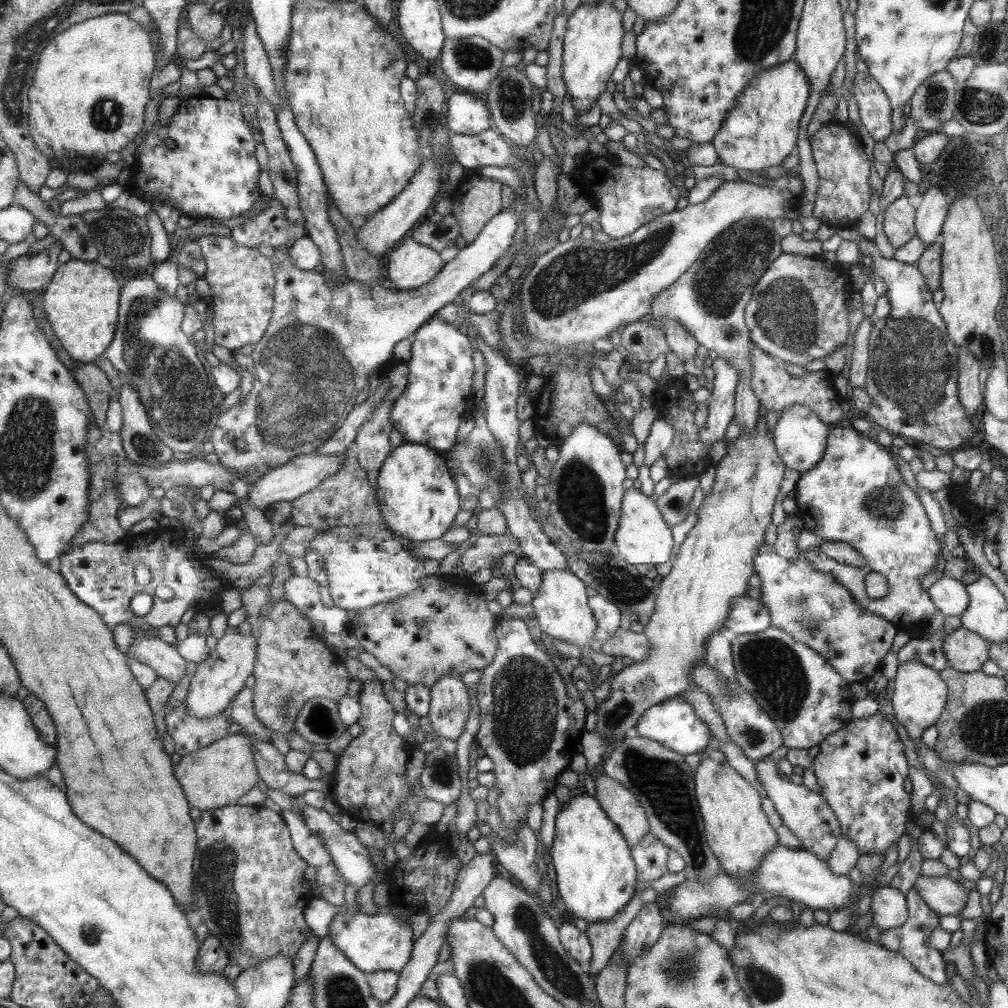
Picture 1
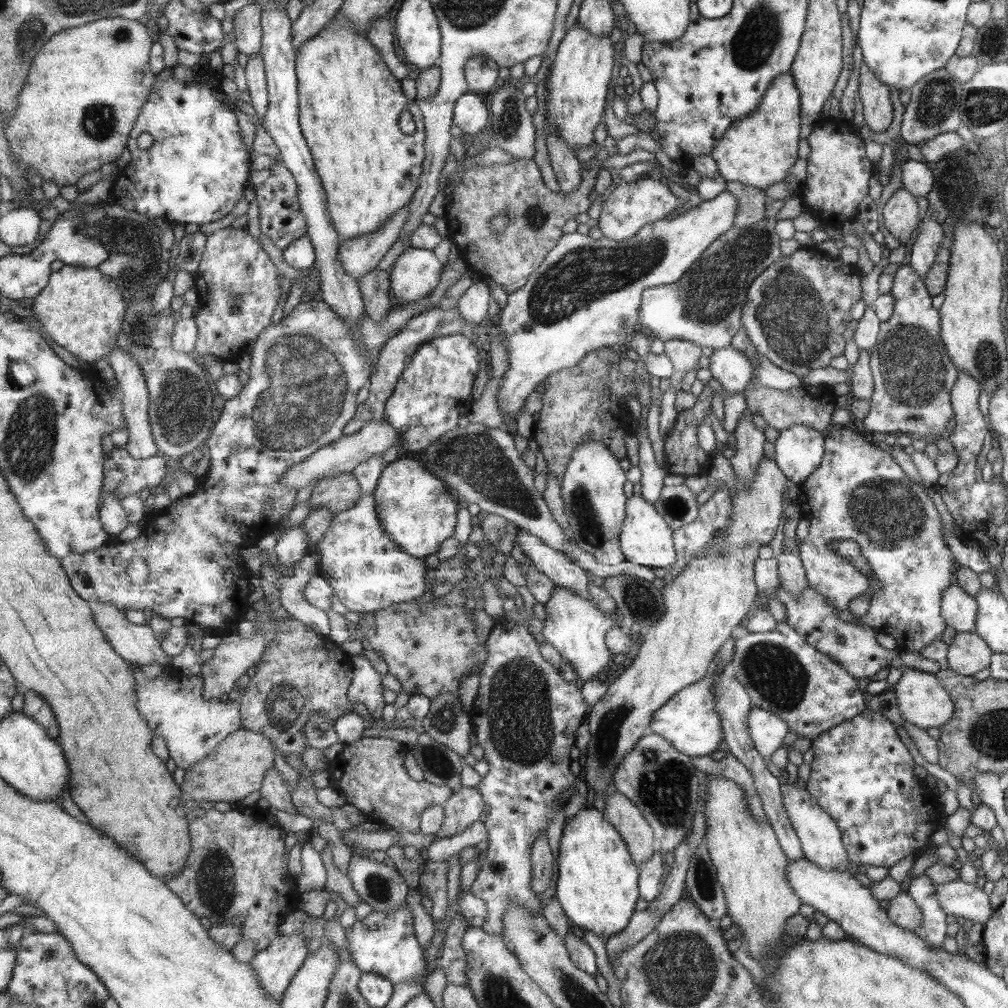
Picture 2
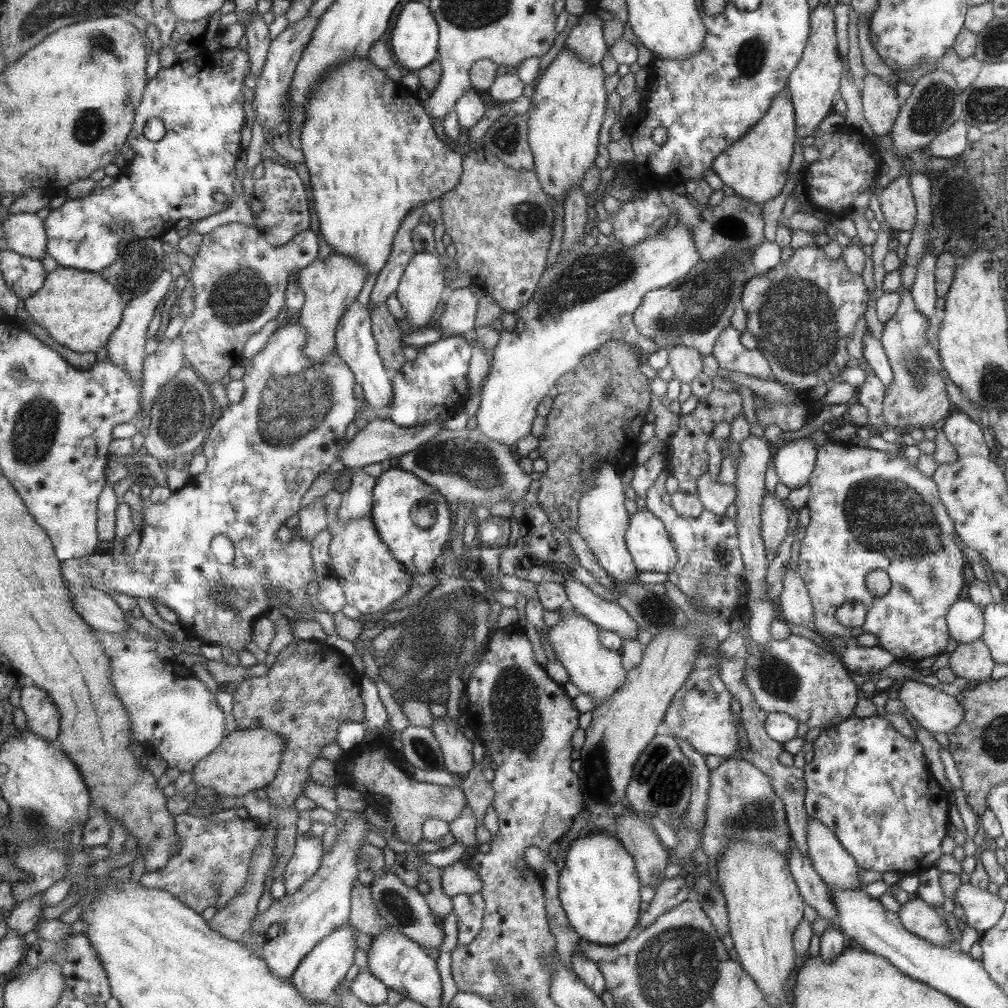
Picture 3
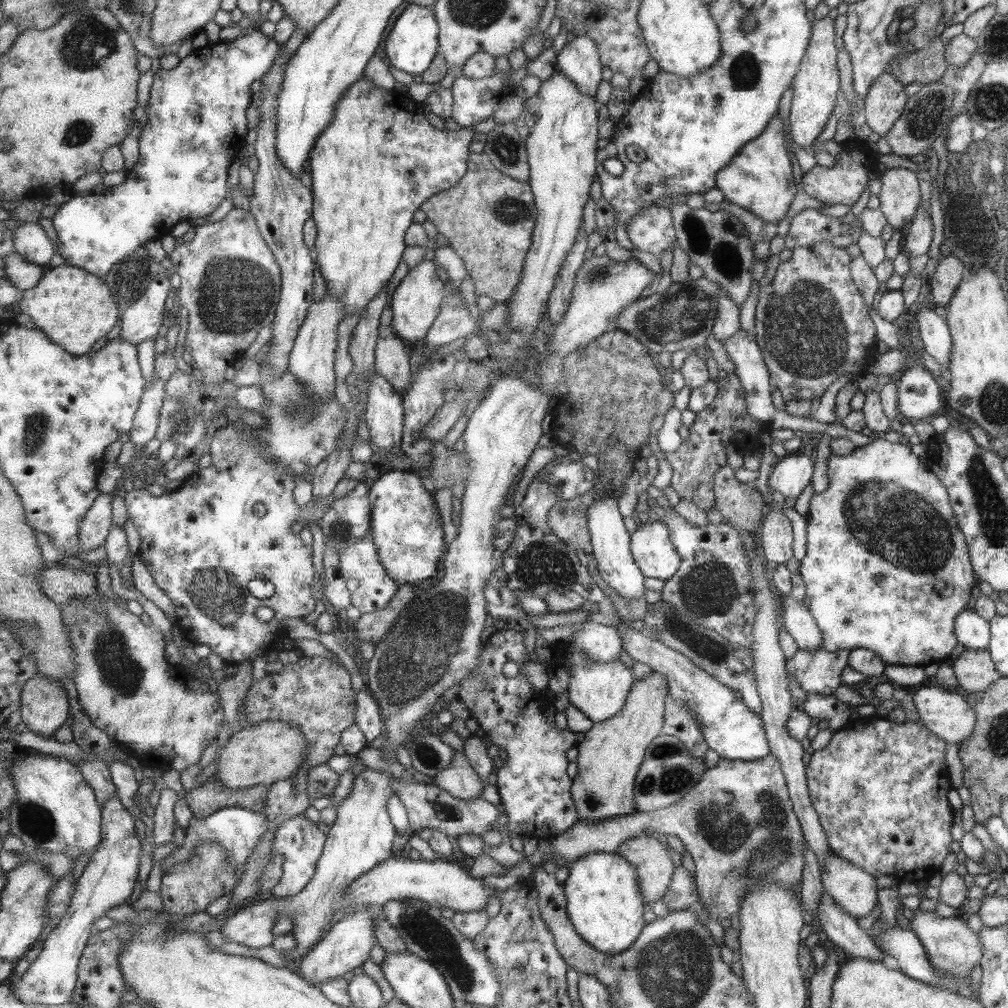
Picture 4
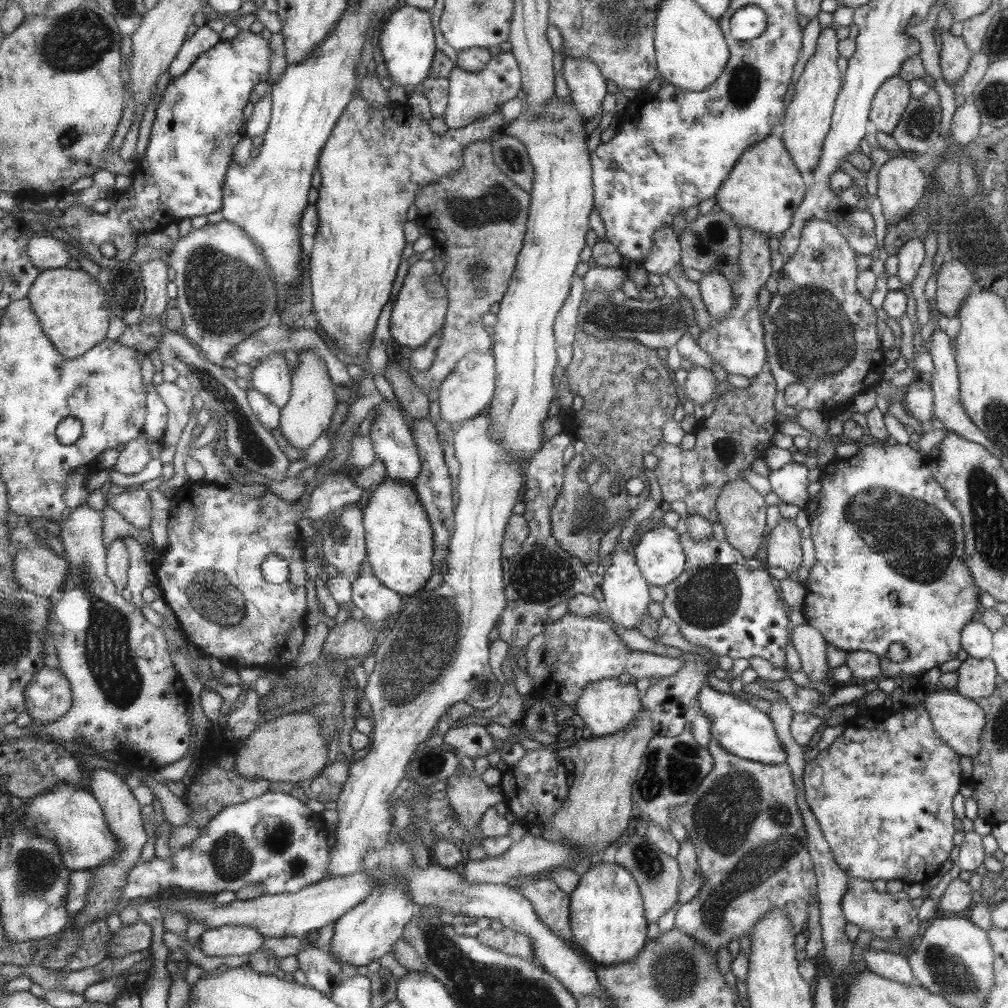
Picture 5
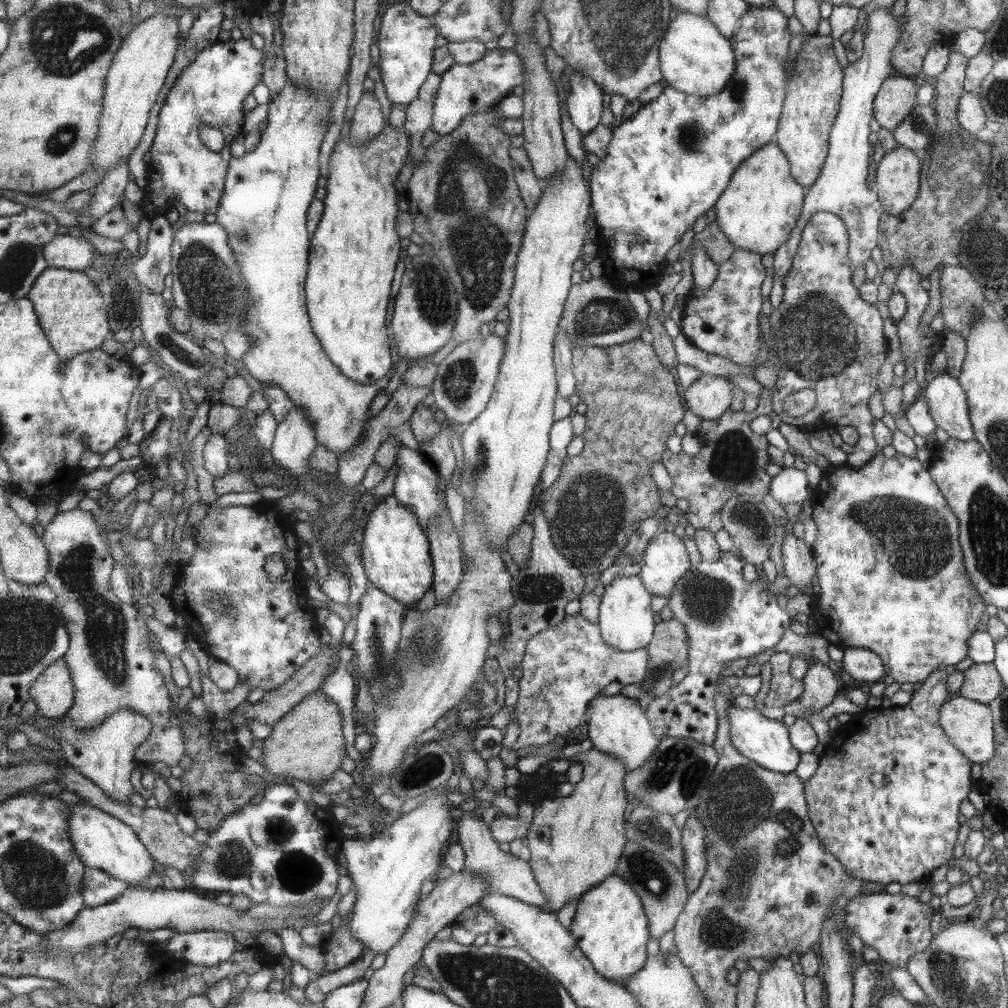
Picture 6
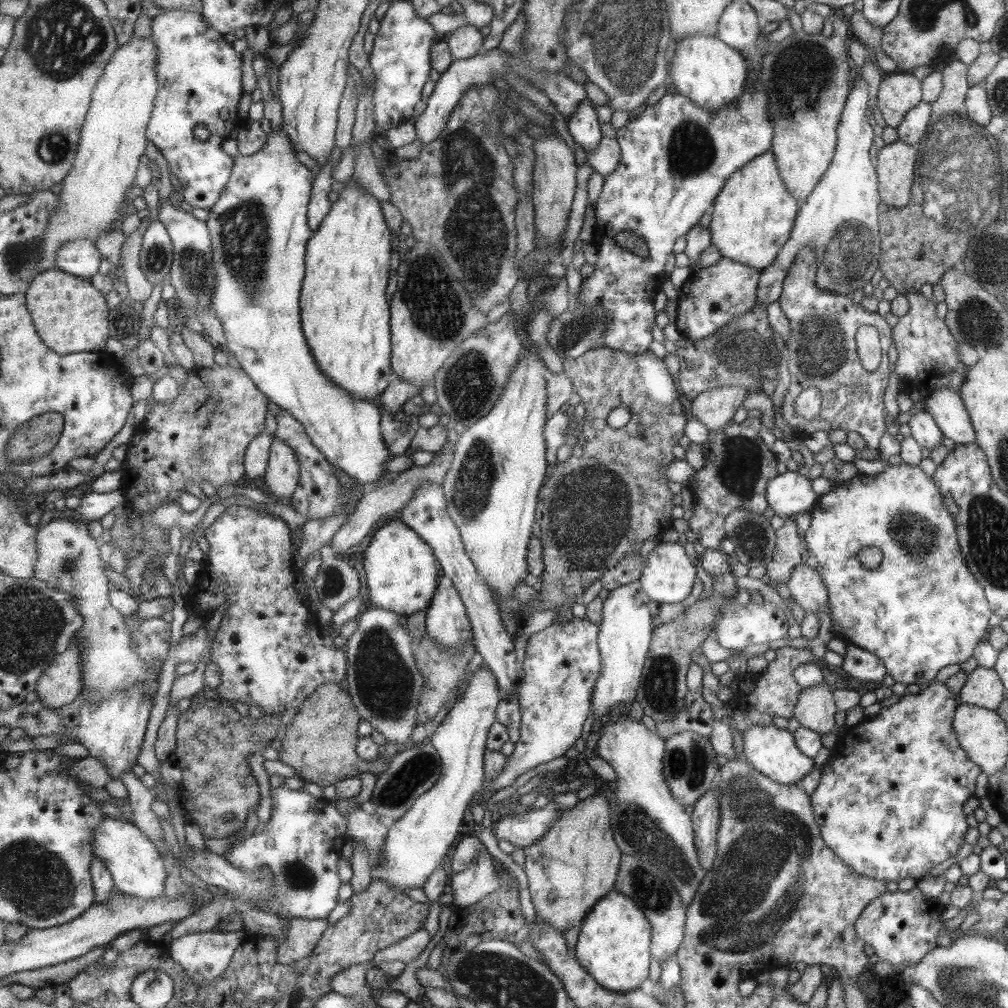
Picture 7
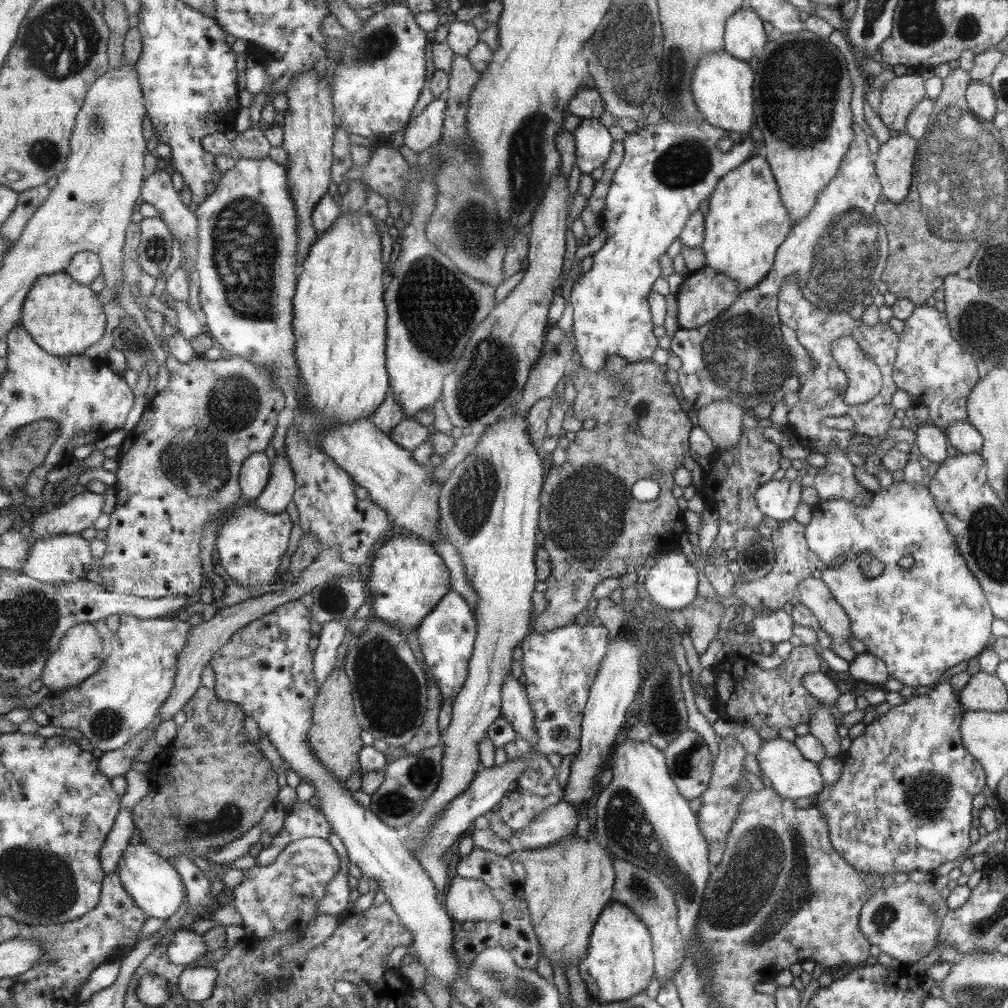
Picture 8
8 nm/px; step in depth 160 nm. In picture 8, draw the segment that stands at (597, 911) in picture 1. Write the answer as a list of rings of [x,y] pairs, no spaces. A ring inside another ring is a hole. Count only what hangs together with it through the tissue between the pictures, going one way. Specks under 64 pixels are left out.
[[[611,899],[603,908],[599,918],[595,920],[595,926],[590,932],[585,954],[582,959],[578,960],[577,964],[579,977],[583,980],[590,998],[604,1003],[612,1003],[627,1000],[632,996],[643,993],[645,986],[649,984],[649,980],[653,976],[654,954],[651,954],[652,942],[647,927],[639,922],[638,916],[635,916],[635,913],[631,912],[631,909],[625,905]]]

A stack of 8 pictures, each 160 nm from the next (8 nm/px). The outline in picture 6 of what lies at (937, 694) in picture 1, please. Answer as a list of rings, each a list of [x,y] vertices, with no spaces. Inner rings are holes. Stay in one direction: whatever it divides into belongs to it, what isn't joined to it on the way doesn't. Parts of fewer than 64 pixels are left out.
[[[961,695],[948,698],[939,707],[938,724],[941,725],[943,732],[949,737],[950,743],[959,749],[959,752],[971,762],[981,764],[993,756],[993,714],[990,712],[989,705],[969,700]]]

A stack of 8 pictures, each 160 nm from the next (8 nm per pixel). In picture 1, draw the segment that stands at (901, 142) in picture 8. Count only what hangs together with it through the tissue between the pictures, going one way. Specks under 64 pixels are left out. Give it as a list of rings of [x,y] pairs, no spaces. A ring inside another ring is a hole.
[[[902,194],[885,209],[881,227],[891,248],[901,248],[916,236],[913,232],[913,218],[916,212],[909,200]]]

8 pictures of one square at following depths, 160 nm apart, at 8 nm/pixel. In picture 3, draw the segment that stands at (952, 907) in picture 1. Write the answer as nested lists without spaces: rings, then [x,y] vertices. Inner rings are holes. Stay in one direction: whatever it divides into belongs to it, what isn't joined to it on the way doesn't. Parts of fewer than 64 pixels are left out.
[[[960,884],[952,896],[956,910],[962,912],[965,924],[981,934],[988,928],[994,927],[1003,914],[1004,901],[997,894],[979,890],[969,884]]]

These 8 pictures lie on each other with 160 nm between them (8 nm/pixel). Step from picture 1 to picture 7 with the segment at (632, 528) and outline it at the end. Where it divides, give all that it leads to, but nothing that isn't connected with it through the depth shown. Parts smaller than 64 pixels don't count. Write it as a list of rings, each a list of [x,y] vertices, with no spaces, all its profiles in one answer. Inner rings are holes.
[[[659,542],[648,552],[638,583],[651,600],[673,604],[689,594],[695,568],[681,544]]]

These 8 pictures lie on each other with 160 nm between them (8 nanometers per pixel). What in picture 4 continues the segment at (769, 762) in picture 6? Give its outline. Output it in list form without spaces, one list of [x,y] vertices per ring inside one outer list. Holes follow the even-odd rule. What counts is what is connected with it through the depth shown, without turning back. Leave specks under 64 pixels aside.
[[[624,623],[615,626],[618,635],[622,637],[623,654],[627,661],[637,660],[647,664],[651,671],[661,673],[668,682],[668,692],[673,700],[680,700],[687,712],[695,719],[698,724],[698,731],[701,733],[702,739],[711,750],[717,753],[719,759],[725,760],[742,760],[749,761],[765,756],[769,753],[766,733],[763,730],[762,722],[759,715],[753,713],[733,695],[733,691],[727,688],[722,682],[715,680],[714,676],[699,668],[689,657],[683,656],[682,653],[675,652],[661,644],[656,638],[651,639],[644,631],[637,631],[627,627]]]

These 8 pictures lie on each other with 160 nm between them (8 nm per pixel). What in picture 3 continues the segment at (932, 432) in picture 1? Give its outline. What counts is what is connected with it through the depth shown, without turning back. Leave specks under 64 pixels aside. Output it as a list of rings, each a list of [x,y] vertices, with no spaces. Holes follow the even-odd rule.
[[[901,289],[899,304],[893,316],[882,324],[881,337],[889,369],[891,384],[885,388],[883,396],[881,421],[885,428],[936,428],[937,422],[948,418],[949,398],[945,394],[943,368],[937,358],[937,352],[927,344],[928,318],[919,312],[909,289]]]

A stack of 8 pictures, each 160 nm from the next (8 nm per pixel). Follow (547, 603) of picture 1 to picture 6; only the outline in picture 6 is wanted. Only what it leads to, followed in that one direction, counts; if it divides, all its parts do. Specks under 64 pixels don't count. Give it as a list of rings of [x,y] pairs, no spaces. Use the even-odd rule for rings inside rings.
[[[620,694],[595,695],[586,708],[584,737],[592,742],[593,748],[599,749],[601,753],[613,755],[624,764],[624,767],[634,770],[646,761],[660,741],[658,737],[653,738],[652,728],[649,728],[650,724],[647,724],[645,715],[635,699]]]

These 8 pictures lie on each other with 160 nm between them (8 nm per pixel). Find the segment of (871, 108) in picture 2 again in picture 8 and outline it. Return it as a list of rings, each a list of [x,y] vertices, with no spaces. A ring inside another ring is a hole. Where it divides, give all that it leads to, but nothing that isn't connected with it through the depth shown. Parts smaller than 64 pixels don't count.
[[[901,75],[888,80],[880,92],[878,116],[891,130],[903,132],[907,115],[926,96],[923,80],[918,75]]]

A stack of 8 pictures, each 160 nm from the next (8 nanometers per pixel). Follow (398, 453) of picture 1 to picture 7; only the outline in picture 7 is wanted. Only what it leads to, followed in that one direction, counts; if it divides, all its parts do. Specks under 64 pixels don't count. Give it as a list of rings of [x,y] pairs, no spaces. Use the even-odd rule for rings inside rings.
[[[392,520],[383,524],[371,536],[364,553],[367,594],[370,605],[389,609],[405,617],[424,611],[434,596],[441,566],[433,549],[403,522]]]

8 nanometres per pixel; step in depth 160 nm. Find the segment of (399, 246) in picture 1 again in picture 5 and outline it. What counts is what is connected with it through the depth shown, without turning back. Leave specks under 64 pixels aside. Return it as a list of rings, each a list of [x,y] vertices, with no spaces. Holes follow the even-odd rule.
[[[413,259],[393,302],[388,328],[397,345],[411,349],[424,345],[445,323],[445,304],[449,302],[446,287],[435,274],[431,261]]]

